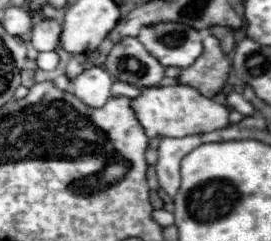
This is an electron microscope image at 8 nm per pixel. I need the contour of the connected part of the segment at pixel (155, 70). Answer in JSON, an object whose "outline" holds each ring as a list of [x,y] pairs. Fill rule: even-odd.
{"outline":[[[135,37],[123,39],[111,49],[105,69],[135,87],[157,87],[165,77],[165,67]]]}

